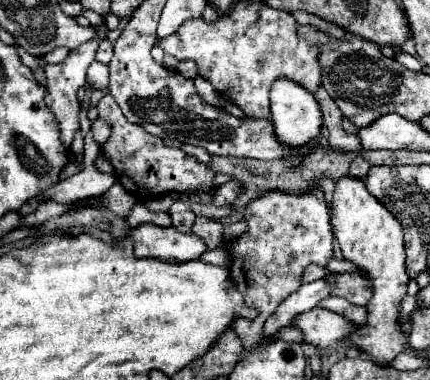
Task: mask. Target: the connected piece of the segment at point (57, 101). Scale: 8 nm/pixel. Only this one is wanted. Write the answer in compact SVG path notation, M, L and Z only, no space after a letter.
M98 29L98 35L90 43L84 43L84 45L72 49L70 55L62 63L44 67L44 73L46 73L46 105L48 105L48 109L52 109L52 115L58 121L60 137L62 137L66 147L70 147L76 131L80 129L80 103L78 103L76 91L86 83L86 69L94 61L94 55L96 55L96 49L98 49L98 41L102 37L106 37L106 33L108 33L106 29Z

